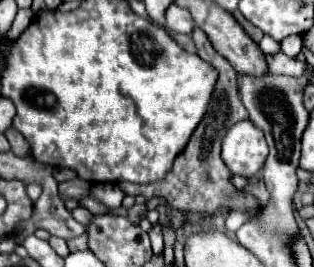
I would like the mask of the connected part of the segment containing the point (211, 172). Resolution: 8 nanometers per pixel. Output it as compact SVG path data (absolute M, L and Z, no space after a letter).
M194 29L192 41L196 45L196 53L218 71L212 101L208 103L208 113L198 123L198 127L194 129L186 149L176 157L172 169L168 171L168 175L164 179L160 179L156 183L148 183L148 185L136 185L136 183L122 181L122 183L118 183L118 187L126 195L134 195L134 197L136 195L146 195L146 199L162 197L168 205L172 205L180 211L190 211L190 213L208 211L210 213L210 211L216 211L220 205L228 205L230 209L236 209L236 211L254 211L254 219L256 219L262 211L260 205L256 203L254 197L244 195L244 193L236 193L236 189L230 185L230 171L224 165L224 161L220 159L220 143L222 143L224 133L234 123L248 119L248 111L244 109L244 105L240 101L240 95L238 95L238 77L236 77L238 73L220 53L214 51L214 47L210 45L204 31Z

